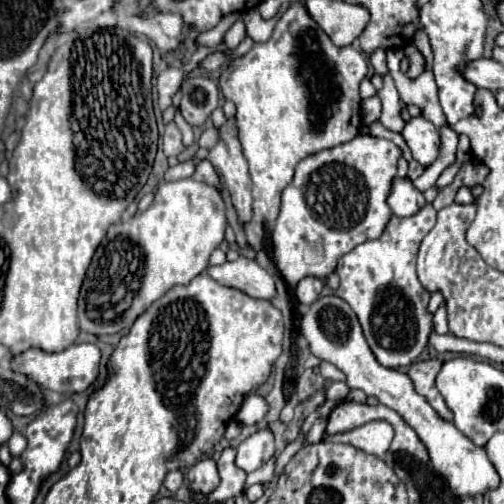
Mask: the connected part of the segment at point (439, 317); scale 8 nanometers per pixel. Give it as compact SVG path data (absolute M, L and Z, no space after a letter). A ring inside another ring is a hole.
M442 301L442 305L438 307L438 311L434 313L434 331L436 333L446 333L448 331L448 315L446 315L446 305Z

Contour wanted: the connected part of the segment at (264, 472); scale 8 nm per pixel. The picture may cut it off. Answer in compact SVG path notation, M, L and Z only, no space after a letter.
M270 459L264 467L260 467L258 471L252 471L248 477L246 477L246 485L244 485L244 491L250 487L250 485L254 485L254 483L268 483L270 479L272 479L272 473L274 473L274 459Z

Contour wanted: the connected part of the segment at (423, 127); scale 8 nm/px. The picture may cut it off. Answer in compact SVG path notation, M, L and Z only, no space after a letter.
M422 115L412 117L404 129L402 129L402 137L406 141L406 145L412 151L412 157L428 167L436 157L438 157L438 145L440 145L440 137L438 137L438 129L424 119Z

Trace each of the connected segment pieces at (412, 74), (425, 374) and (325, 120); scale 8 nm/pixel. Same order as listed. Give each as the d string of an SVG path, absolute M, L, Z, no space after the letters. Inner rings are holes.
M410 43L404 51L406 51L406 55L410 57L410 69L408 69L406 75L408 75L410 79L416 79L416 77L422 75L422 71L424 71L424 59L422 59L422 53L420 53L412 43Z
M438 359L416 361L416 363L410 365L410 369L408 369L406 375L412 379L414 389L418 391L418 395L422 395L422 397L430 403L430 407L432 407L442 419L452 421L452 411L446 407L446 403L444 403L440 391L436 389L436 383L434 383L434 379L436 379L436 375L438 375L440 369L442 369L442 361L438 361Z
M294 3L294 5L282 15L282 19L276 23L274 33L272 33L272 37L270 37L268 41L264 41L264 43L254 43L254 47L252 47L246 55L234 59L234 61L222 71L222 75L220 75L220 91L222 91L222 95L224 95L226 99L234 101L236 107L238 107L238 111L236 111L238 137L240 137L240 143L242 143L242 147L244 147L244 155L248 157L250 177L252 177L252 183L254 183L252 219L250 219L250 223L246 223L246 227L244 227L248 245L250 245L254 251L260 251L260 249L262 249L262 239L264 239L266 225L274 223L276 217L278 217L278 211L280 211L280 195L282 195L284 187L292 181L294 167L296 167L302 159L306 159L306 157L310 157L310 155L316 155L318 151L324 151L324 149L330 149L330 147L338 147L338 145L346 143L346 141L354 139L354 137L360 133L360 127L362 127L362 119L360 119L362 97L360 97L358 87L360 87L360 81L366 77L366 73L368 73L368 61L366 61L366 55L362 55L362 51L358 51L358 49L354 49L354 47L336 47L336 45L330 41L330 37L318 27L318 23L314 23L314 21L310 19L310 15L308 15L308 11L304 9L302 3Z

